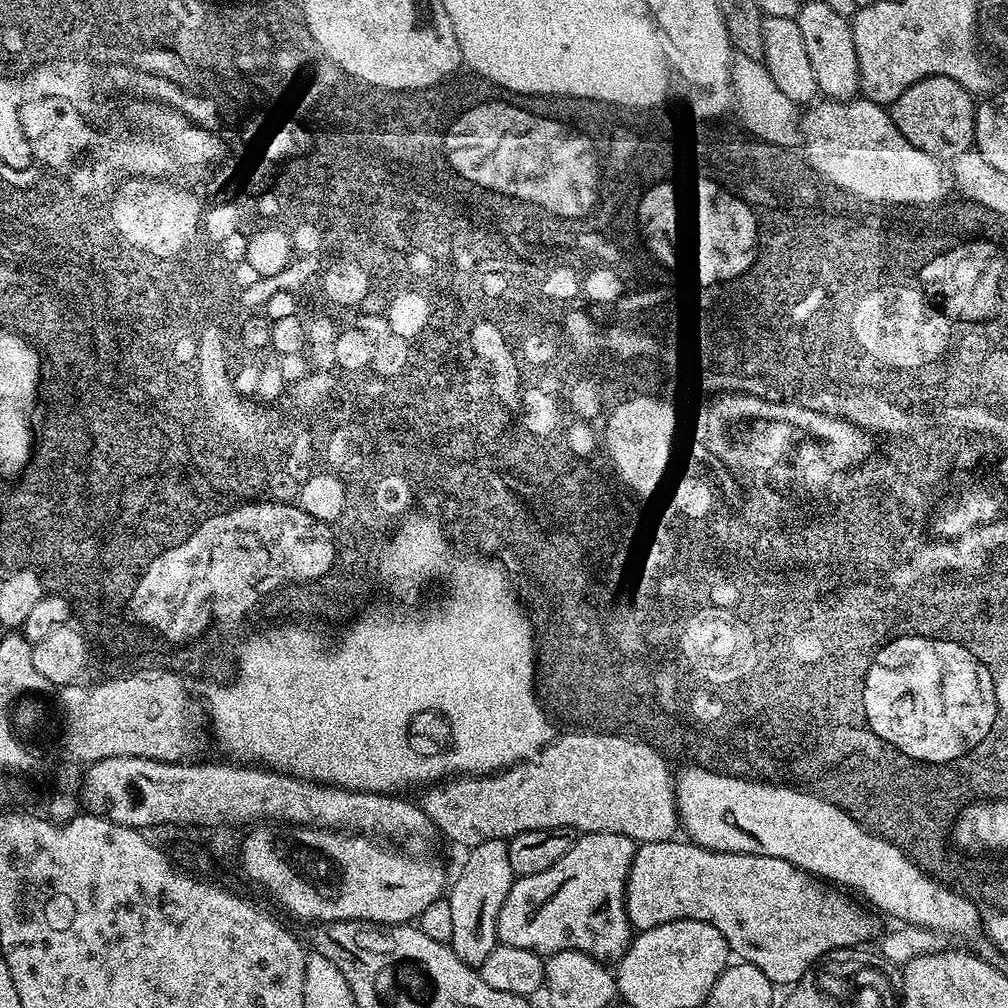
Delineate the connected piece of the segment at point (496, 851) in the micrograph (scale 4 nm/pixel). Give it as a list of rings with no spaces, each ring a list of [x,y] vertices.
[[[488,839],[469,849],[467,856],[453,886],[451,883],[449,887],[446,899],[450,902],[450,910],[453,914],[450,947],[452,951],[459,954],[461,959],[473,963],[477,956],[487,955],[489,950],[496,946],[498,938],[495,933],[498,914],[509,896],[516,877],[510,869],[507,841]]]

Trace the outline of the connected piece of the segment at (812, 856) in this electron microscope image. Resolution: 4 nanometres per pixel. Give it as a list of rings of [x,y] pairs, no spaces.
[[[690,764],[685,765],[677,773],[674,787],[675,809],[679,823],[683,831],[685,828],[685,835],[701,848],[710,849],[712,852],[748,853],[782,858],[783,861],[790,861],[796,868],[815,875],[821,881],[846,890],[853,888],[857,892],[857,897],[865,896],[860,898],[867,901],[873,909],[881,908],[886,915],[901,920],[901,925],[928,928],[930,931],[941,932],[947,938],[961,936],[962,939],[968,940],[979,932],[981,935],[982,916],[980,920],[980,912],[976,909],[974,901],[967,900],[960,892],[955,892],[952,889],[955,887],[914,870],[911,863],[902,858],[892,846],[872,836],[866,836],[848,816],[816,800],[808,790],[729,774],[716,774],[704,769],[698,770]]]

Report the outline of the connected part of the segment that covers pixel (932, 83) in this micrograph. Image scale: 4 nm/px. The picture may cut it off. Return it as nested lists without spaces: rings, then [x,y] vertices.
[[[927,76],[914,82],[890,105],[895,131],[905,145],[938,159],[951,161],[973,147],[976,138],[976,106],[973,93],[949,76]]]

